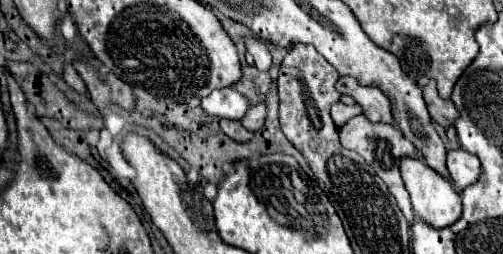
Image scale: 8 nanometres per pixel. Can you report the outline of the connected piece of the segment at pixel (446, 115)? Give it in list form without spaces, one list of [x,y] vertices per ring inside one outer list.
[[[433,80],[423,88],[423,98],[427,102],[427,108],[429,108],[429,114],[431,114],[433,122],[437,122],[441,126],[449,126],[459,116],[455,104],[451,100],[443,100],[437,94],[437,88],[435,88],[435,82]]]

